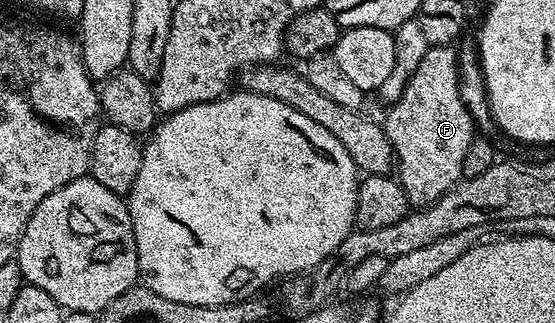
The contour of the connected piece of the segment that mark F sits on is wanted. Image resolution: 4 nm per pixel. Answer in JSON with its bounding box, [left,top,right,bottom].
[382,45,477,207]

